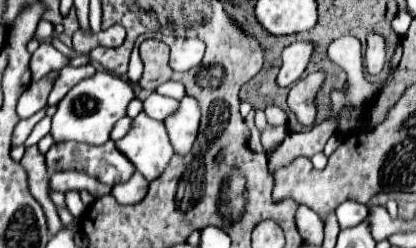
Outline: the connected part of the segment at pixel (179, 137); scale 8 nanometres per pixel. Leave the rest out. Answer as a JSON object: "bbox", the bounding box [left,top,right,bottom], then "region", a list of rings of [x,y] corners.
{"bbox":[165,97,199,153],"region":[[[183,97],[179,101],[177,113],[171,113],[165,119],[165,127],[171,139],[171,145],[177,153],[189,153],[193,147],[193,141],[197,137],[199,127],[199,105],[193,97]]]}

